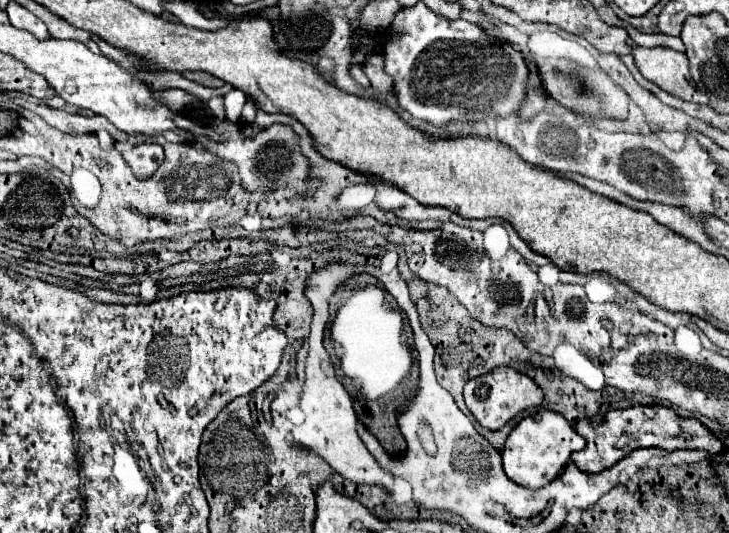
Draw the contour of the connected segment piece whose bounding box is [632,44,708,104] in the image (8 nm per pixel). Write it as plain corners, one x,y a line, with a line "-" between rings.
632,46
632,56
636,60
638,70
644,78
658,84
662,90
696,104
708,104
706,94
698,90
688,72
688,58
684,52
666,50
664,46
642,48

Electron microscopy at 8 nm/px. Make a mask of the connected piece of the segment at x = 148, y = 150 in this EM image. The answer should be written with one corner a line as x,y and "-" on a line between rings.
136,144
134,148
122,152
126,164
132,168
134,176
144,180
150,178
156,168
162,164
164,160
164,150
160,144

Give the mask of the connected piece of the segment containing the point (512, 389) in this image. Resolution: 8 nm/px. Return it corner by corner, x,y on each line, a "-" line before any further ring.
494,368
492,372
472,378
466,386
464,386
464,400
468,410
472,412
472,416
488,430
500,430
508,420
512,420
518,412
526,410
526,408
536,408
542,404
542,390
536,386
536,382
532,378
528,378
526,374
516,372
514,368

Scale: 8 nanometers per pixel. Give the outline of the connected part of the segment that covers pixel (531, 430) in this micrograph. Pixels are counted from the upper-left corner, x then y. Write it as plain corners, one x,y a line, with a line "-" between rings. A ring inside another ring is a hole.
538,410
536,414
522,418
510,432
502,450
504,472
524,488
542,488
562,472
570,454
582,450
584,446
586,440
576,434
576,430
568,424
566,418
562,418
562,414
552,410

